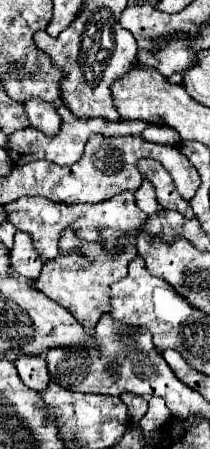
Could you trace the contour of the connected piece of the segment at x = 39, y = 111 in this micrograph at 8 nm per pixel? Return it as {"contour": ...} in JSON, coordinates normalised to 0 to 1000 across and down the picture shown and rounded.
{"contour":[[[133,220],[114,225],[114,243],[124,243],[124,256],[133,256],[133,269],[143,269],[143,283],[200,292],[210,301],[267,301],[286,292],[286,256],[267,247],[267,234],[257,229],[229,229],[210,220]]]}

